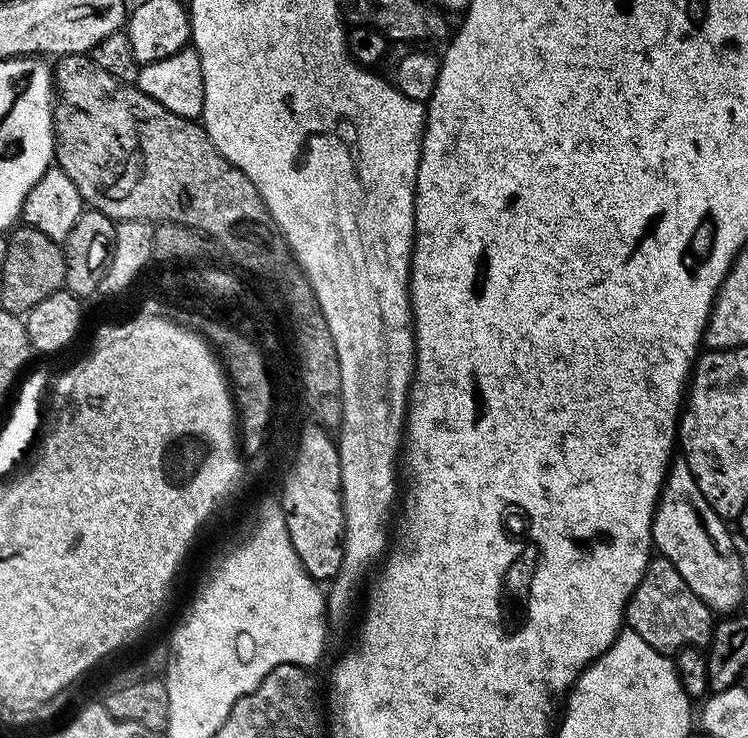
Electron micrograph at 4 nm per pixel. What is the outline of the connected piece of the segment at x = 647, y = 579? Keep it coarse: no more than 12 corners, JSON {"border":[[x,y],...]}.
{"border":[[656,558],[626,624],[675,654],[712,638],[712,609]]}

